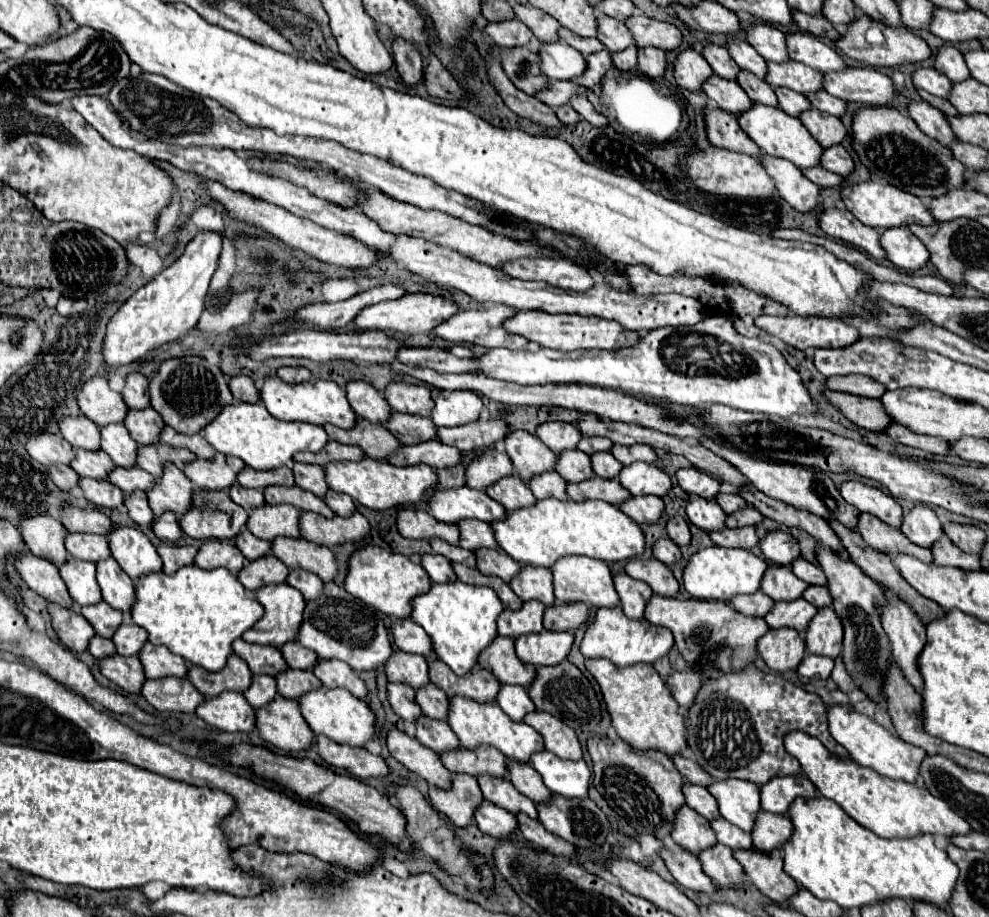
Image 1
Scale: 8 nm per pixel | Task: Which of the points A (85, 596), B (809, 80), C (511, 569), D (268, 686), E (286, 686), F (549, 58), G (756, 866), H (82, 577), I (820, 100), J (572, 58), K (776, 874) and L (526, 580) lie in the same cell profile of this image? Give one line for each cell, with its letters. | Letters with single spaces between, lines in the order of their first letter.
A H
B
C
D
E
F J
G K
I
L

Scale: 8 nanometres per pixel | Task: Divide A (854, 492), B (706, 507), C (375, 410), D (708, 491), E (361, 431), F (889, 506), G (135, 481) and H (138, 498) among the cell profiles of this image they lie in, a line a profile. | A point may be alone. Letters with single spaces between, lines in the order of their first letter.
A F
B
C
D
E
G
H

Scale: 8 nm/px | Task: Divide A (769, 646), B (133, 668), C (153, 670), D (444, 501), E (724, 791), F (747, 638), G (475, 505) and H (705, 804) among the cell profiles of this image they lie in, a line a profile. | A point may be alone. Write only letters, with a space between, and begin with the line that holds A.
A
B
C
D G
E
F
H

